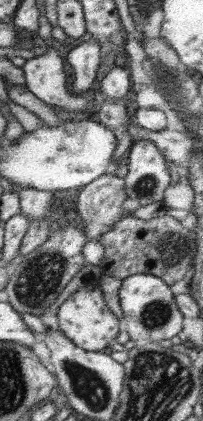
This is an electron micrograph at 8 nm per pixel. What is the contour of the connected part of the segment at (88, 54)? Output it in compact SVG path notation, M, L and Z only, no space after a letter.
M97 40L81 42L66 55L76 74L73 90L85 92L93 87L101 58L102 47Z

